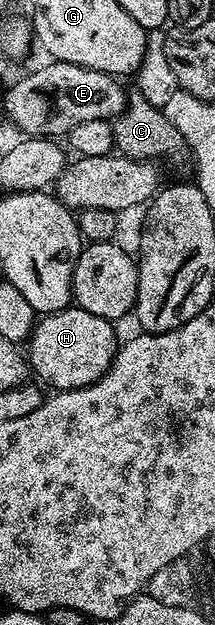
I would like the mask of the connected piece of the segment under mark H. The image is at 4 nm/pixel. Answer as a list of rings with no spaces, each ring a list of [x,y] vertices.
[[[77,307],[45,314],[35,324],[28,342],[28,364],[33,376],[38,376],[37,380],[43,386],[51,385],[54,391],[79,389],[96,383],[110,370],[114,354],[120,348],[120,340],[114,334],[114,329],[115,326],[108,319]]]

